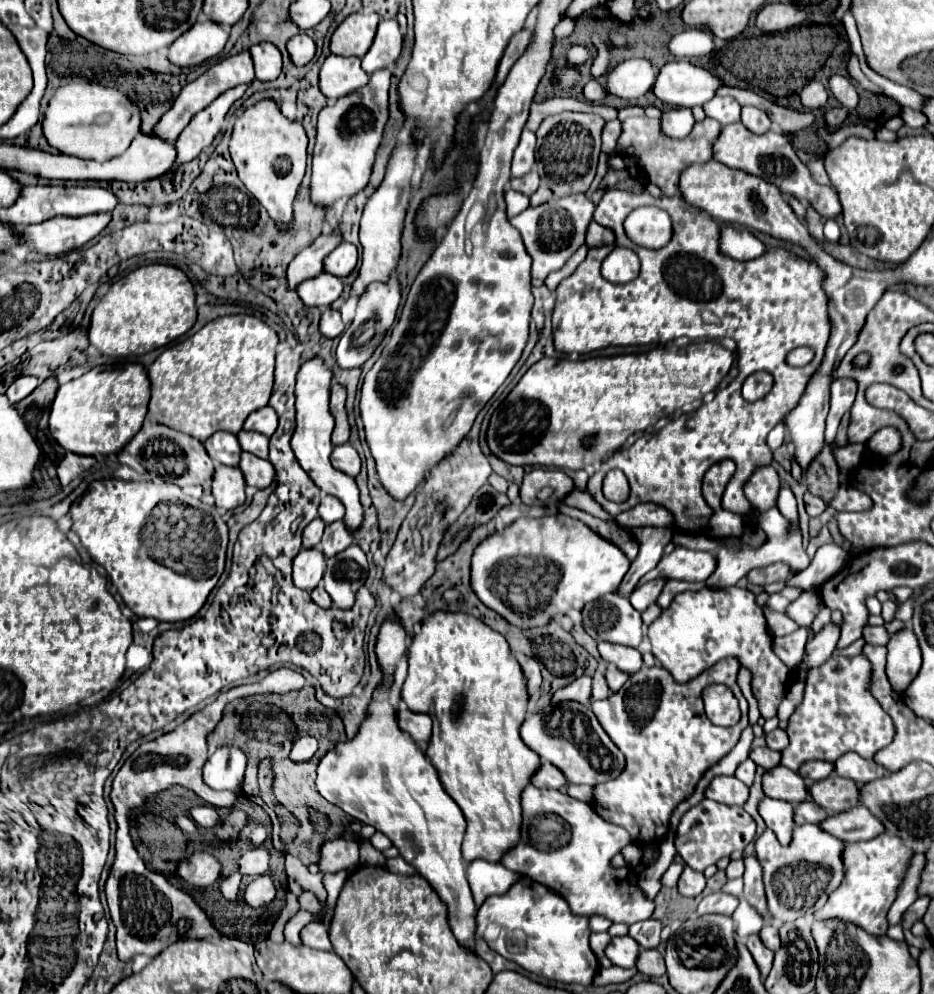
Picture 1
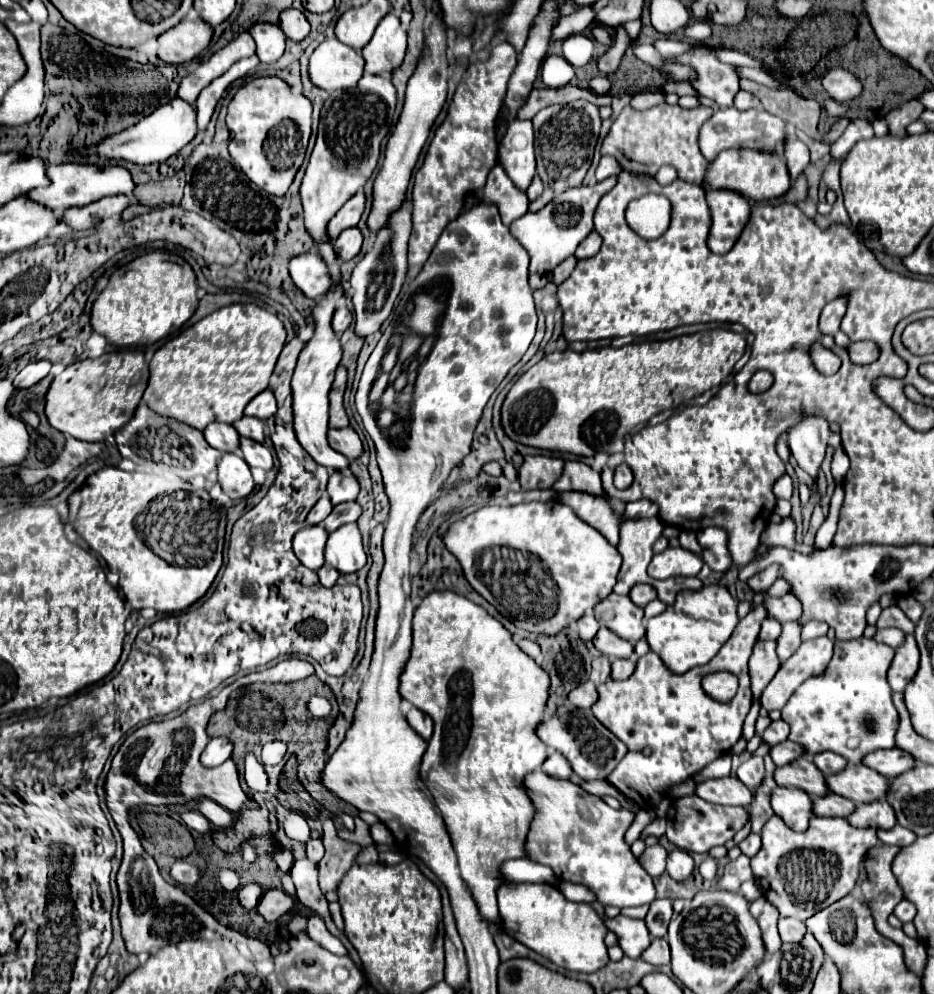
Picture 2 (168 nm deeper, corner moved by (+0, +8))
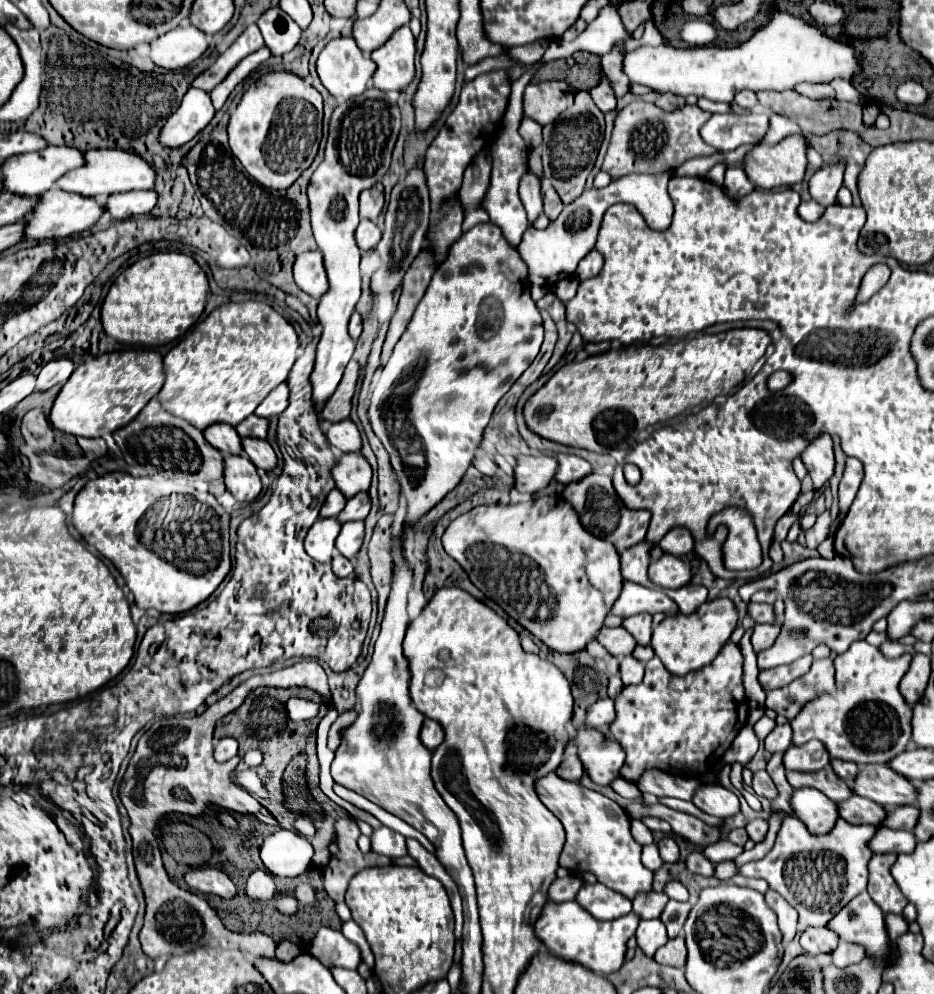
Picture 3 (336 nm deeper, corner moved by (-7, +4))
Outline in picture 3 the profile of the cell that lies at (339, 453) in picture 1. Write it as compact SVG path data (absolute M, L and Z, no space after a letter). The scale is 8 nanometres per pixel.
M351 418L329 424L325 434L327 434L327 440L331 442L331 446L335 446L341 452L359 452L361 450L361 436Z

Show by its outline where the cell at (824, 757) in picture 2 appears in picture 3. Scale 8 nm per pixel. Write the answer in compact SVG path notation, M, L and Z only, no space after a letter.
M831 760L831 766L833 766L833 770L837 772L837 776L839 778L843 778L849 786L853 784L853 780L855 780L855 776L857 776L857 766L855 764L851 764L851 762L847 762L847 760Z

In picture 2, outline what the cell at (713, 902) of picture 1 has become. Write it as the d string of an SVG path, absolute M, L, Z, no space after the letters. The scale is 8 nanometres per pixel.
M742 854L738 860L730 862L724 870L724 876L718 880L716 888L726 888L730 892L740 892L742 882L752 878L752 868L750 868L750 860Z

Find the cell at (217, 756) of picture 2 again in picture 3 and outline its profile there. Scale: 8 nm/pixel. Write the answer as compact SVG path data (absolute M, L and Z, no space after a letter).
M235 738L219 740L219 744L215 746L215 760L225 762L225 760L229 760L233 756L237 756L237 740Z

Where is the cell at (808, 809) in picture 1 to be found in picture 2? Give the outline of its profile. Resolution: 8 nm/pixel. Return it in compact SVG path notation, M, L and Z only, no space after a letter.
M836 794L812 798L812 812L816 816L848 816L854 812L854 802Z

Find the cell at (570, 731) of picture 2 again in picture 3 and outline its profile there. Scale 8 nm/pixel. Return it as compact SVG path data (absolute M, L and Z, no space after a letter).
M585 726L577 732L577 746L579 758L595 784L607 786L619 776L619 770L625 764L625 752L619 742L605 740L601 730Z

